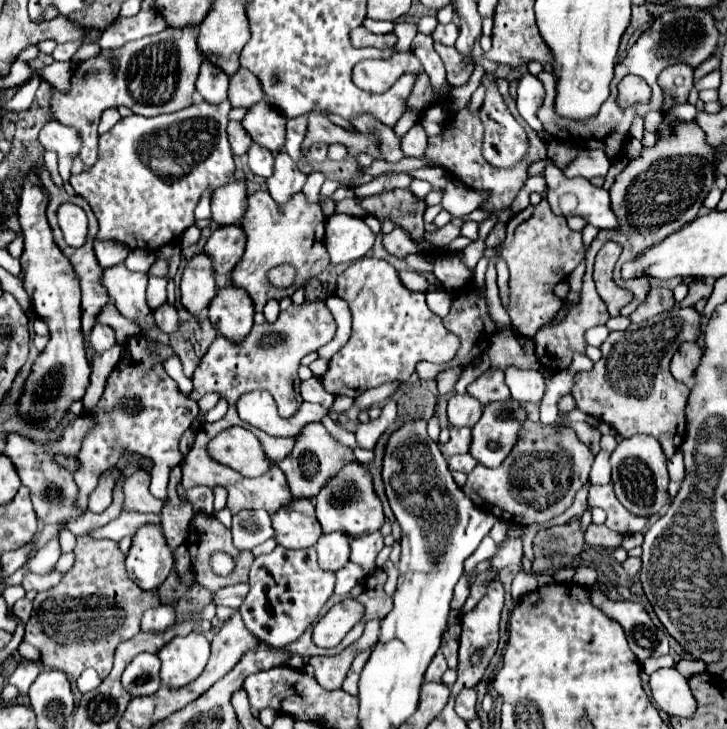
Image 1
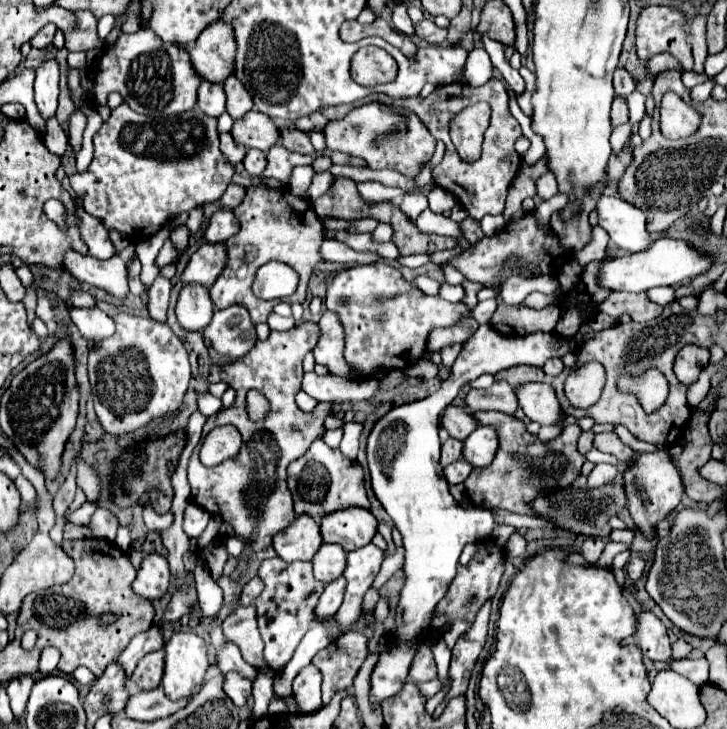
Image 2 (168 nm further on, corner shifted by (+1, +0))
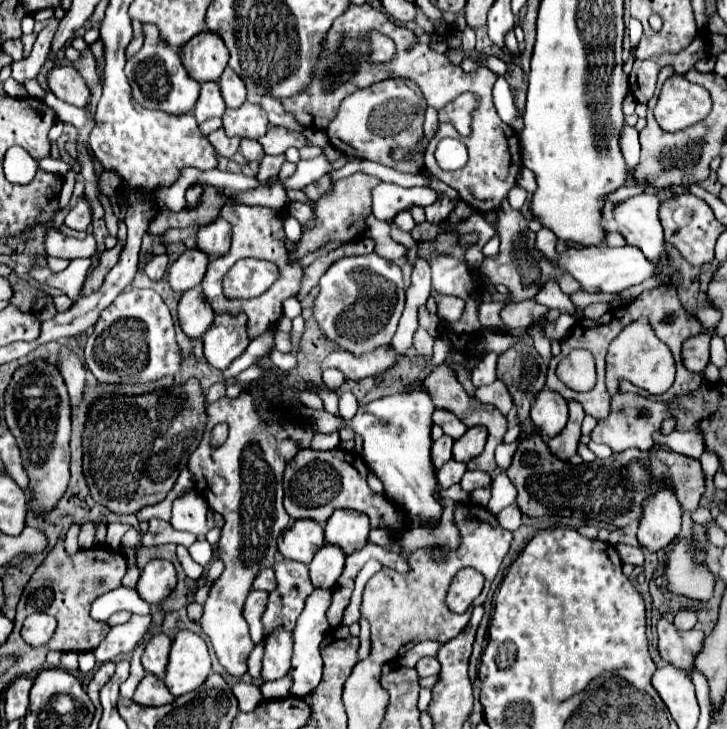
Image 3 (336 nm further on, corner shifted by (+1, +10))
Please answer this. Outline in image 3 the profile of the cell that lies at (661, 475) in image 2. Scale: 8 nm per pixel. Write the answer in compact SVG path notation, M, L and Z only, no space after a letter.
M661 486L643 502L643 516L639 520L639 544L651 552L671 544L681 528L681 508L671 486Z

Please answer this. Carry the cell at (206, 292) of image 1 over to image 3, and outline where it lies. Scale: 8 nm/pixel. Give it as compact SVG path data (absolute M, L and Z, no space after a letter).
M199 288L183 292L183 296L179 298L177 310L179 310L181 330L189 338L201 338L215 318L213 308L207 304L207 300L203 300L203 294L199 292Z

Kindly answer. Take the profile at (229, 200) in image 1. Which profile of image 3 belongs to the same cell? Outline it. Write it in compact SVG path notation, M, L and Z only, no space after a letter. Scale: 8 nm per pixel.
M217 216L211 224L201 226L197 232L197 246L209 254L209 258L223 256L231 246L231 224L225 218Z

